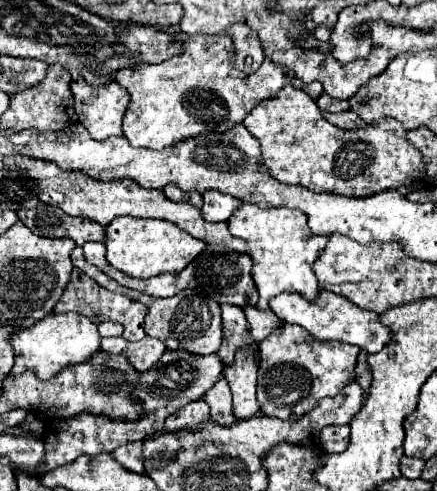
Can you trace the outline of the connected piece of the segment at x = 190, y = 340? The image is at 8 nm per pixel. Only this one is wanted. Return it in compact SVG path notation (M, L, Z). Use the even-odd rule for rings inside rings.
M74 247L72 255L70 255L74 267L78 267L80 271L84 271L90 279L94 279L98 285L122 293L126 297L132 297L140 303L144 303L148 307L148 315L144 321L144 329L148 337L156 337L160 339L168 349L186 349L192 351L196 355L210 355L216 353L220 349L222 343L222 325L220 325L220 305L216 301L212 301L210 297L200 297L196 293L178 293L174 297L152 297L152 295L144 295L140 291L128 289L118 285L114 279L110 279L106 273L102 273L98 267L90 265L84 261L82 249Z

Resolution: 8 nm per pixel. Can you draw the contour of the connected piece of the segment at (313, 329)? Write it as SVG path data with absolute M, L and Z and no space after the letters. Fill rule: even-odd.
M322 291L316 303L304 301L304 297L296 295L296 293L280 293L272 299L272 311L282 321L304 327L318 341L334 341L336 339L336 341L358 345L360 349L364 349L368 353L376 353L392 341L392 331L386 325L382 325L378 313L368 311L368 309L360 309L358 305L348 301L346 297L340 297L332 291Z

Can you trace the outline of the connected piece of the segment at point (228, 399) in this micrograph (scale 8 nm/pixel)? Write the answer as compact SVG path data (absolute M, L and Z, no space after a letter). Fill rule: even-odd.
M220 377L220 381L204 395L204 401L210 405L210 417L214 423L228 427L236 421L232 413L232 395L224 377Z

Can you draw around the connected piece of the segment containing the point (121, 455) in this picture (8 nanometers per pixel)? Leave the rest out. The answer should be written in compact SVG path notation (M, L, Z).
M142 441L136 443L126 443L122 447L118 447L112 457L116 457L116 461L120 461L120 465L124 465L128 471L134 473L142 473L144 471L144 455L142 455Z

